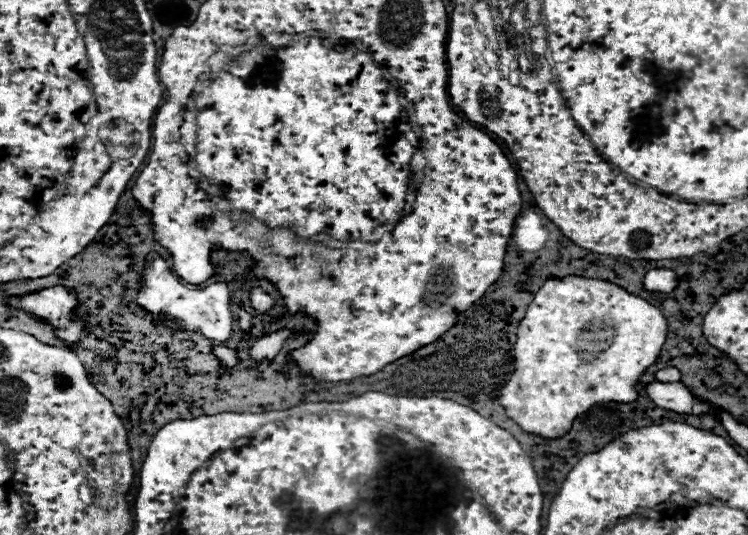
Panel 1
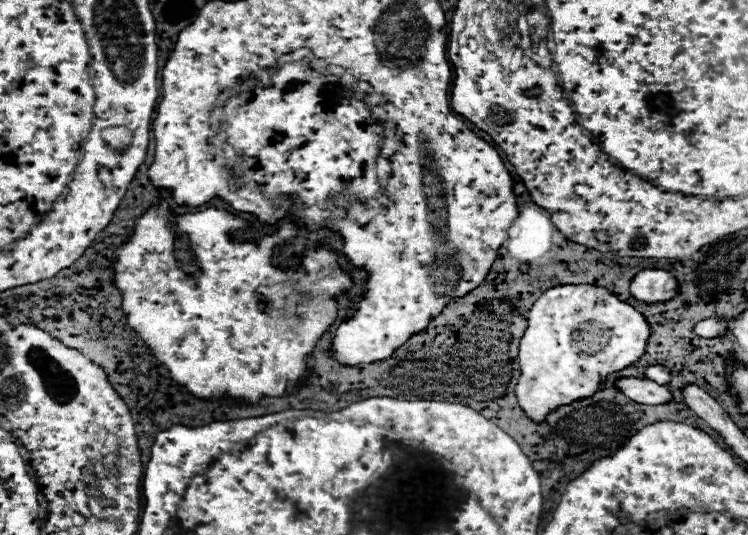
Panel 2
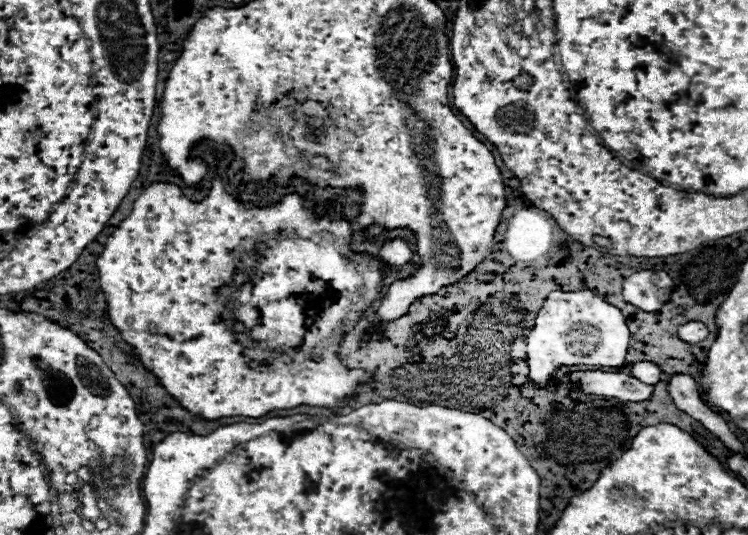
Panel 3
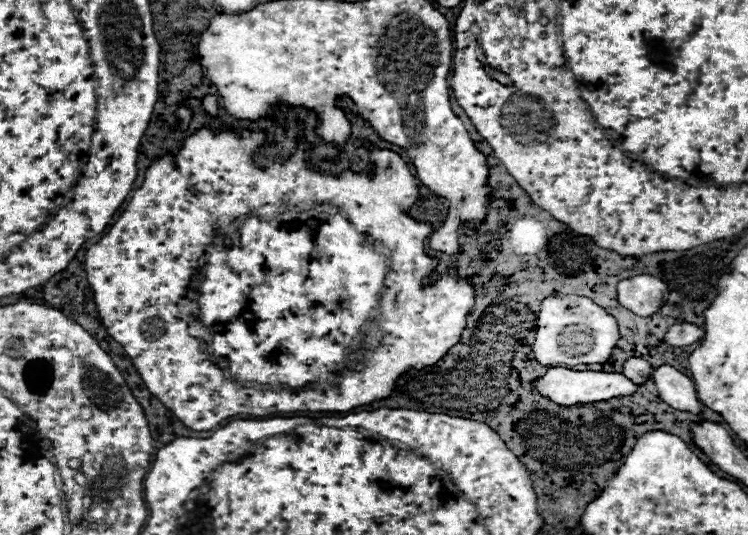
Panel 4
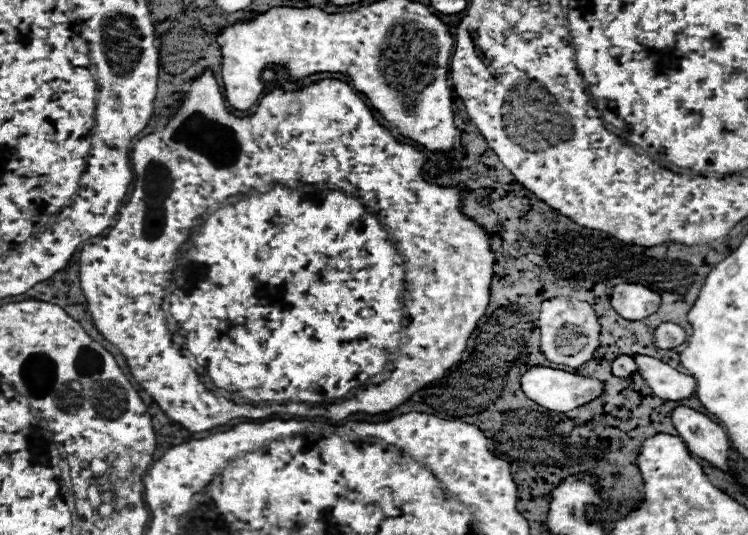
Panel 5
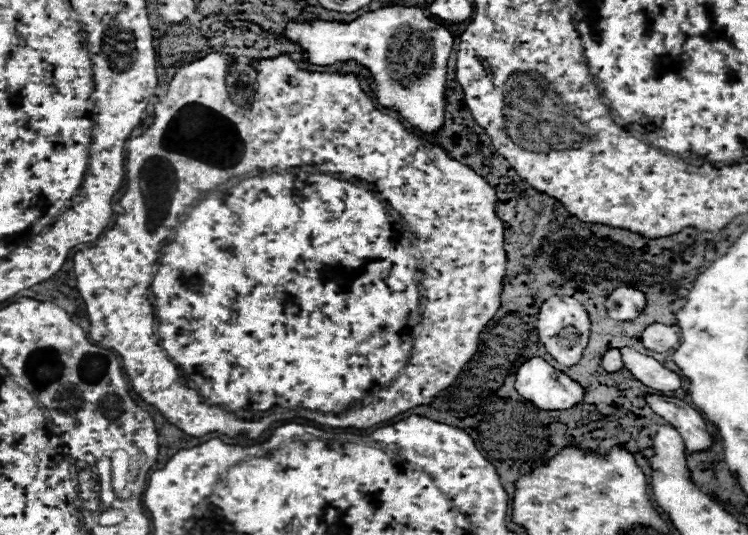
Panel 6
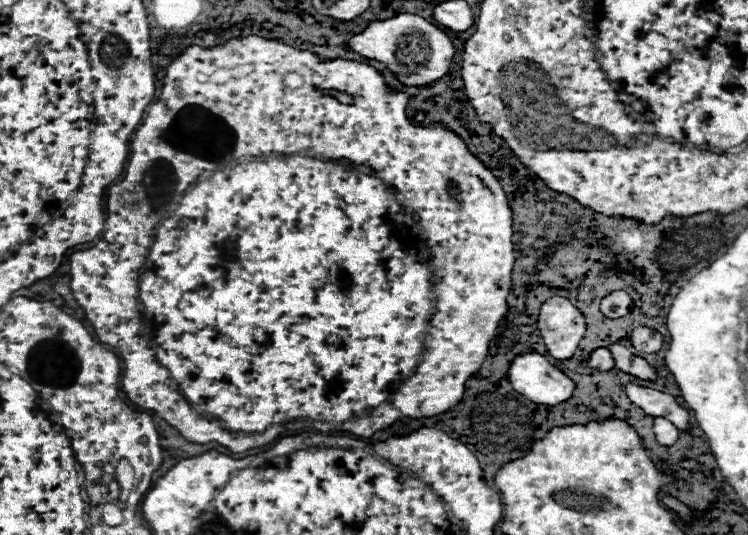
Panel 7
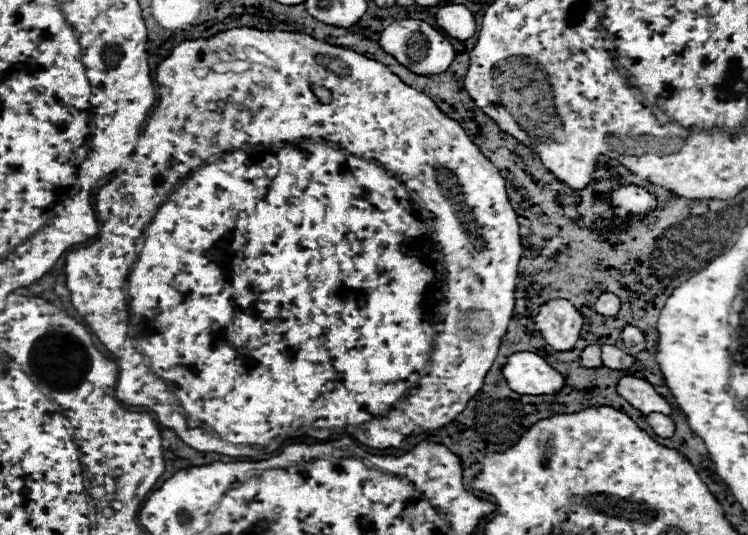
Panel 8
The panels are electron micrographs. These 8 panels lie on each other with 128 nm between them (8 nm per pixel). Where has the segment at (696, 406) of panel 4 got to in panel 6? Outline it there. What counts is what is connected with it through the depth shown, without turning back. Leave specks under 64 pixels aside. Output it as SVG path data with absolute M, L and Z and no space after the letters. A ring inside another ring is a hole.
M620 348L620 354L624 358L624 368L634 376L640 378L640 382L644 382L646 386L654 388L654 390L678 390L682 388L682 380L678 374L670 372L668 368L664 368L660 362L656 362L650 356L644 356L632 348Z

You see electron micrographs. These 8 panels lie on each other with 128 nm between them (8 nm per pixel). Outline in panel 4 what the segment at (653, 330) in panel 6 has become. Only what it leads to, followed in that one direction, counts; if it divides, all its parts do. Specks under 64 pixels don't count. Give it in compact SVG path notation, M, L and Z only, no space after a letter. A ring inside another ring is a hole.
M674 324L668 328L666 332L666 344L670 346L688 346L694 344L702 338L702 328L694 326L694 324Z

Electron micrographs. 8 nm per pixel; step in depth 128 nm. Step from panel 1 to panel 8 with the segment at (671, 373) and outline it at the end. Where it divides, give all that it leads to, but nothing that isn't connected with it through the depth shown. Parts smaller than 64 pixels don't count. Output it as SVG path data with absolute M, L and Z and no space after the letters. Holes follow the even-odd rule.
M586 346L580 354L580 364L582 366L588 366L588 368L596 368L596 366L602 366L602 356L600 356L600 346Z

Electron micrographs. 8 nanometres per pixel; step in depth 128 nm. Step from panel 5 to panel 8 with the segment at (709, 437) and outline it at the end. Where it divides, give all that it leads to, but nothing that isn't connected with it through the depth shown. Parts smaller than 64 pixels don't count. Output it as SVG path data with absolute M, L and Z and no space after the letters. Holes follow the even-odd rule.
M634 376L620 378L620 384L616 386L616 390L624 400L628 400L642 414L660 412L660 414L670 416L670 412L672 412L670 404L652 388L652 384L640 380L640 378L634 378Z

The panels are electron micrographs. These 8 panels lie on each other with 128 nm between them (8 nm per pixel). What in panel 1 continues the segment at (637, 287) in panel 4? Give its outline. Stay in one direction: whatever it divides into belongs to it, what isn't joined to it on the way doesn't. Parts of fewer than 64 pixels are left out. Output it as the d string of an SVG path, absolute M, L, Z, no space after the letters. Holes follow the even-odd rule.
M656 268L656 270L650 270L644 276L644 282L642 284L644 284L644 290L648 290L648 292L670 294L678 286L678 280L676 280L676 274L672 270Z

